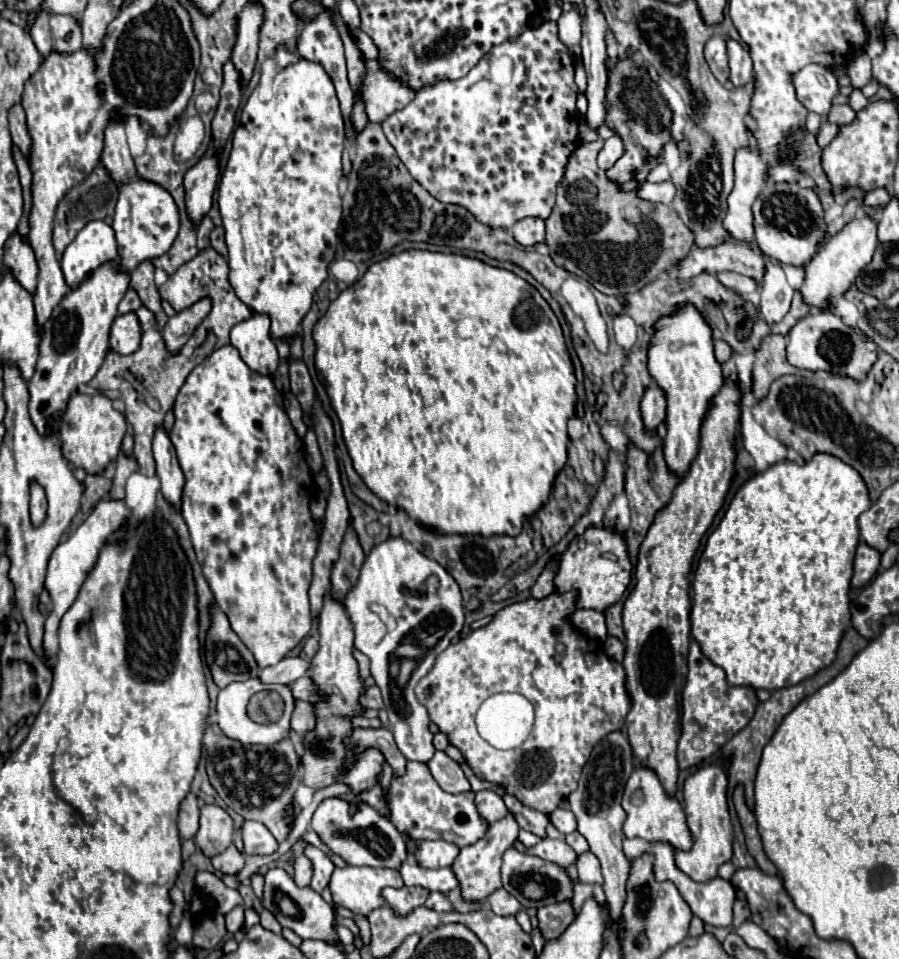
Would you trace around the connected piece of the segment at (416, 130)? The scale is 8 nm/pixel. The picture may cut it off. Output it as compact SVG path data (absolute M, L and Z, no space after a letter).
M546 20L538 28L526 28L516 40L506 40L498 46L494 46L490 52L482 56L478 66L474 66L466 76L454 82L438 82L438 86L430 86L414 96L414 100L404 106L402 110L396 110L382 122L382 130L388 138L388 142L396 148L402 164L408 168L412 178L420 182L436 200L446 204L458 204L470 210L478 222L488 224L492 228L512 228L512 234L518 244L522 246L534 246L538 242L544 242L544 220L552 214L552 208L556 204L556 186L566 174L566 164L570 154L578 146L578 86L574 82L574 58L568 52L568 48L558 38L556 22Z

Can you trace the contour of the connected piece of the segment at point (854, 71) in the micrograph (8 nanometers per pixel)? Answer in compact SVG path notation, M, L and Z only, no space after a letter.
M866 52L858 54L858 58L854 58L854 62L850 62L848 76L850 76L854 88L864 88L866 84L870 84L872 72L870 72L870 58Z

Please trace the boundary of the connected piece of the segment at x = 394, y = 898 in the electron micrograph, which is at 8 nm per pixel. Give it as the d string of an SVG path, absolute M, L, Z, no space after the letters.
M404 886L402 890L390 890L390 888L386 888L382 894L384 894L388 906L390 906L396 914L406 916L406 914L412 912L414 908L422 906L422 904L426 902L426 898L428 898L430 892L428 892L426 888L422 888L422 886L414 886L414 888Z

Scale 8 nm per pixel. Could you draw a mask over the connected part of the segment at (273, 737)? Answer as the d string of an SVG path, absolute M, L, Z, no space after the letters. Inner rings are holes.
M252 678L252 680L244 680L244 682L232 682L230 686L222 688L220 694L218 694L218 706L216 706L216 712L218 712L218 726L222 730L222 734L226 734L228 738L232 740L238 740L242 744L274 744L274 742L280 742L286 734L288 734L288 728L290 728L290 716L292 716L292 708L294 708L294 698L290 694L290 688L288 686L282 686L282 684L262 684L258 678ZM260 690L274 690L282 696L284 700L284 714L278 722L272 722L272 724L256 724L248 718L248 712L246 712L246 706L250 702L250 698L260 692Z

